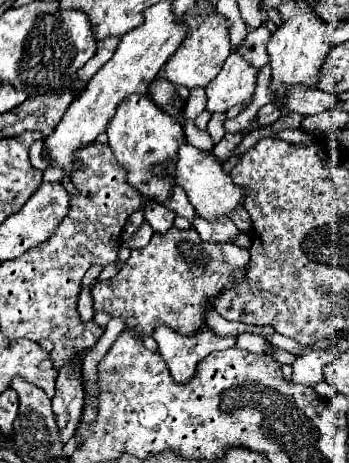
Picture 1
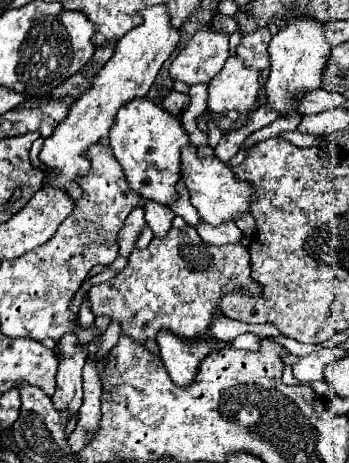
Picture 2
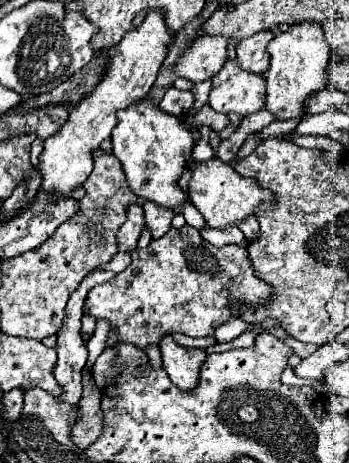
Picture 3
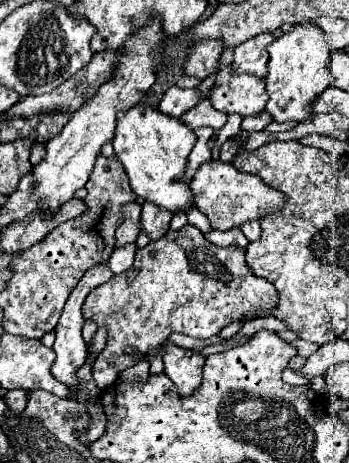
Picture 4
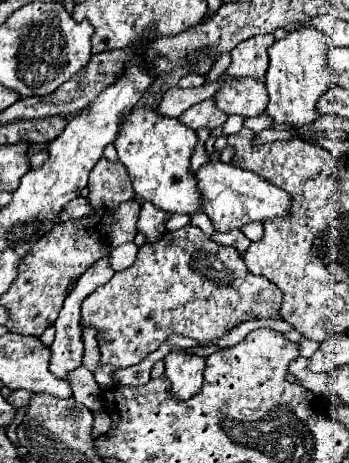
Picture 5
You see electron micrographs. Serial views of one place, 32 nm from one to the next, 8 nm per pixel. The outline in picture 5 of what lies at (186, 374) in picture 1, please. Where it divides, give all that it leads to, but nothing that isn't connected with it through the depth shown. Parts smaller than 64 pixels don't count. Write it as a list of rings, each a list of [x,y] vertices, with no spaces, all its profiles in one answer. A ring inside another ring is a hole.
[[[172,350],[172,354],[164,356],[164,374],[172,382],[172,394],[178,400],[188,400],[200,390],[204,382],[204,364],[204,358],[186,350]]]

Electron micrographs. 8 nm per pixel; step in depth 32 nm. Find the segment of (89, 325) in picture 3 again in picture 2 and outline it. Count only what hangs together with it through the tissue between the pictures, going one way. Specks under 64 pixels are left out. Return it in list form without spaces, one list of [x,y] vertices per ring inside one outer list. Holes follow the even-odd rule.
[[[87,295],[84,297],[79,312],[79,323],[83,328],[90,328],[94,325],[95,315],[90,309]]]

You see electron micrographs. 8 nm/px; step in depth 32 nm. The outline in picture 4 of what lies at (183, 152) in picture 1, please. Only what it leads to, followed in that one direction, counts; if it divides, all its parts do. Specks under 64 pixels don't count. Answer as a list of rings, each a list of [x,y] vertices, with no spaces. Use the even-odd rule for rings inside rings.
[[[208,160],[200,164],[200,168],[196,170],[190,182],[190,188],[194,196],[194,206],[202,214],[206,214],[210,226],[216,230],[238,228],[248,220],[260,218],[262,214],[278,212],[284,204],[284,196],[278,190],[266,186],[258,176],[238,172],[232,164],[226,164],[222,160]]]

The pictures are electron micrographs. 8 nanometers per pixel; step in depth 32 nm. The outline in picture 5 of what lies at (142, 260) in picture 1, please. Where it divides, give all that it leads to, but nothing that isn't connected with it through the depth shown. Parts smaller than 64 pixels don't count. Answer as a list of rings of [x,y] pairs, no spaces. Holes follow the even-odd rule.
[[[188,224],[180,230],[174,230],[174,232],[166,232],[160,240],[156,242],[148,242],[146,246],[142,246],[136,254],[136,262],[124,270],[124,272],[118,272],[114,274],[114,278],[100,286],[100,290],[92,292],[84,304],[82,304],[82,326],[96,326],[96,330],[104,332],[102,334],[102,344],[100,344],[100,362],[98,362],[98,368],[94,372],[94,378],[98,382],[100,388],[110,388],[112,386],[112,374],[118,370],[118,368],[126,368],[126,366],[134,366],[138,362],[142,362],[150,352],[158,350],[160,344],[170,336],[170,334],[182,334],[182,336],[190,336],[194,340],[198,340],[202,346],[210,346],[214,338],[222,338],[226,334],[228,328],[244,322],[244,320],[254,320],[254,318],[278,318],[278,310],[280,310],[280,304],[282,304],[282,292],[276,288],[276,284],[272,284],[270,280],[262,278],[262,276],[254,276],[252,272],[248,272],[246,264],[244,264],[244,258],[242,254],[234,248],[234,246],[218,246],[216,242],[212,242],[200,228]]]

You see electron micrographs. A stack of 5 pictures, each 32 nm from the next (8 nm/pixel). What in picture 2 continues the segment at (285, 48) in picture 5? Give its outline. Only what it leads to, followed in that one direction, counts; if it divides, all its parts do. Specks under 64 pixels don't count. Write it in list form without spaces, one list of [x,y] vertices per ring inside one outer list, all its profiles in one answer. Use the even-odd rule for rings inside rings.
[[[292,16],[288,24],[272,36],[268,44],[270,54],[270,76],[266,82],[268,104],[272,110],[280,112],[280,116],[296,114],[292,102],[310,90],[320,88],[322,72],[330,54],[330,44],[326,42],[326,26],[308,16]]]

